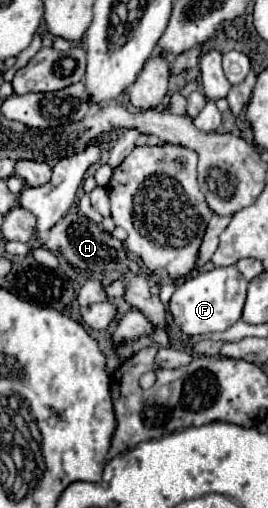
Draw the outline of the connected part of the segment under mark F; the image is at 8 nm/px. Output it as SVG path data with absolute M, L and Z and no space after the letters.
M217 266L209 272L201 272L197 276L187 278L183 284L177 286L175 294L171 296L171 316L175 326L185 336L207 334L207 332L225 332L231 328L243 312L245 294L249 282L237 272L235 266Z

